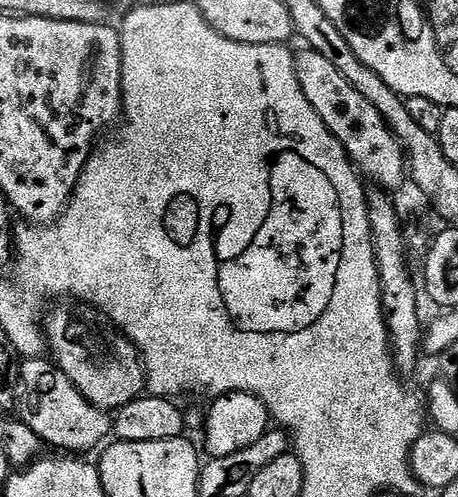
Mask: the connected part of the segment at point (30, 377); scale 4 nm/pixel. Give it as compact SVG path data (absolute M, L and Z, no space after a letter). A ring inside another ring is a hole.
M25 359L20 364L18 388L19 419L24 420L26 426L30 426L30 430L34 430L34 434L38 434L38 438L49 449L64 454L88 454L84 452L91 448L99 449L113 435L113 417L91 404L78 390L78 386L74 386L74 382L70 382L66 373L57 368L51 359Z

